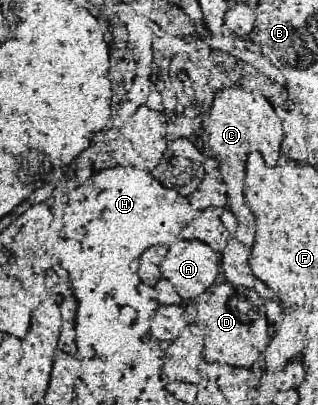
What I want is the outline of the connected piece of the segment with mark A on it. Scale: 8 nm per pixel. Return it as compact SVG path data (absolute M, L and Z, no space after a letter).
M196 240L176 242L162 262L164 278L184 300L194 300L208 290L218 272L218 252Z

